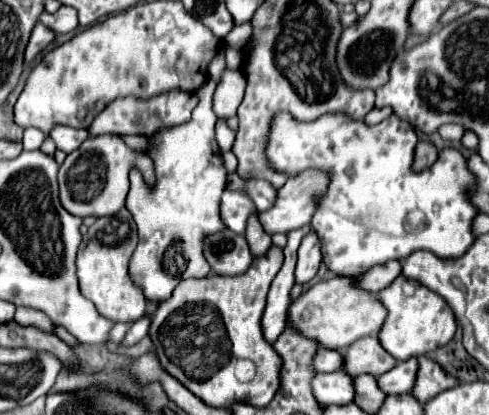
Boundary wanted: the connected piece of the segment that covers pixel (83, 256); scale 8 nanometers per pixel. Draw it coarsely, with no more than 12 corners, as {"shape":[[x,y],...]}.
{"shape":[[103,217],[77,253],[81,293],[117,323],[145,315],[127,267],[133,219]]}

